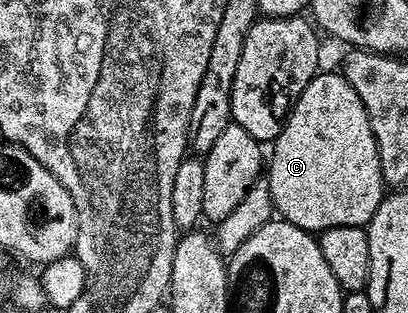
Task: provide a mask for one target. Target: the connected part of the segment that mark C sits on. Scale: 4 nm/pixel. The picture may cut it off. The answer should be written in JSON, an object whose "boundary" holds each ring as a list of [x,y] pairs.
{"boundary":[[[319,72],[314,75],[312,81],[304,88],[302,95],[291,106],[285,122],[282,123],[280,136],[274,139],[272,143],[272,149],[274,151],[271,154],[269,151],[268,154],[268,174],[270,170],[268,181],[272,192],[272,200],[274,201],[274,209],[285,221],[311,232],[321,232],[332,228],[340,228],[341,226],[365,227],[372,220],[376,208],[380,208],[384,197],[384,183],[376,136],[372,132],[372,124],[368,120],[368,112],[364,108],[364,104],[360,100],[360,96],[356,96],[356,88],[352,88],[352,84],[348,84],[348,80],[341,73],[325,74],[325,72]]]}

